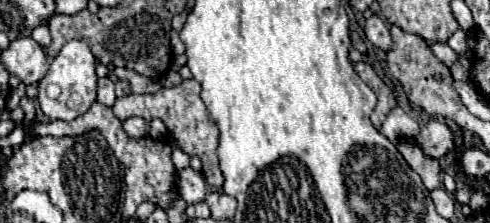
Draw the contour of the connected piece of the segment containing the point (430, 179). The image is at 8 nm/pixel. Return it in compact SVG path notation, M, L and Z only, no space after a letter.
M402 141L398 145L398 151L402 153L402 157L408 161L408 165L422 177L424 185L428 191L442 187L442 179L440 179L440 165L438 159L430 159L422 153L422 149L414 143L414 141Z

